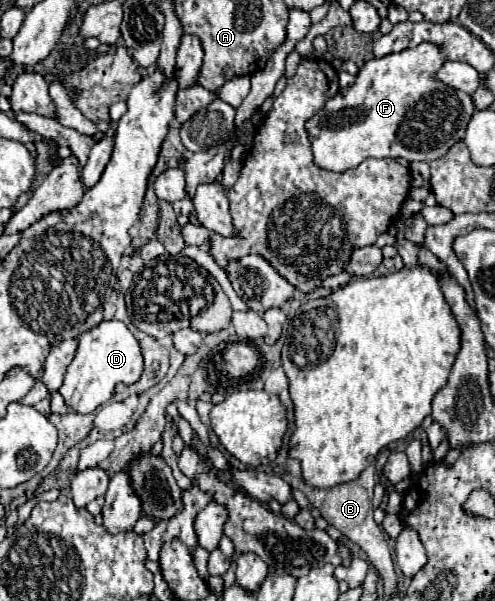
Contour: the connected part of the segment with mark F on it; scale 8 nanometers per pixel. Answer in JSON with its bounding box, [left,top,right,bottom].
[307,42,473,172]

